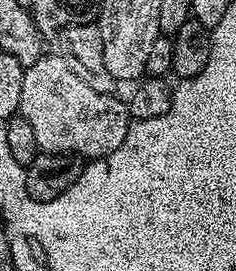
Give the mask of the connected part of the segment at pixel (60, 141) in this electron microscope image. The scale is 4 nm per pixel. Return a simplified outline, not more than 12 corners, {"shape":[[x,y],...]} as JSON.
{"shape":[[60,54],[23,74],[42,153],[86,161],[127,138],[128,103]]}

